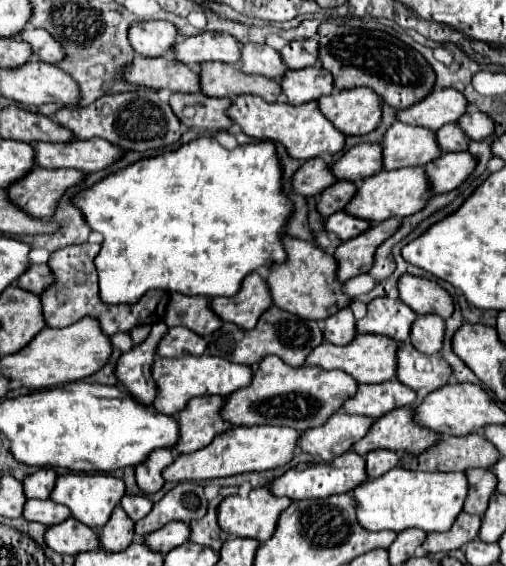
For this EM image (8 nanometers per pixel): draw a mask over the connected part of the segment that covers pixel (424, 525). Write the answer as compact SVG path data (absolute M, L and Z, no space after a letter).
M394 467L376 479L360 483L352 495L356 503L356 519L368 531L402 531L418 527L426 533L446 531L452 527L456 515L462 511L462 503L468 493L468 481L464 473L430 473Z

